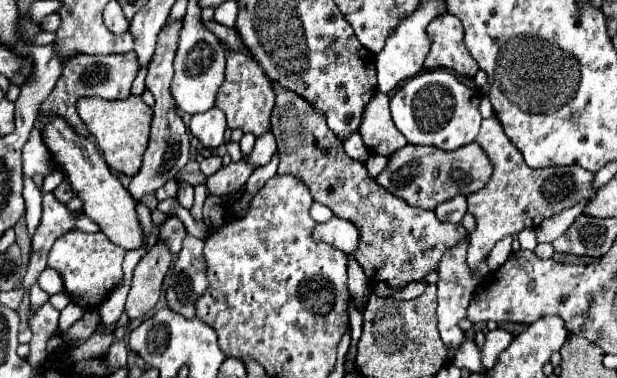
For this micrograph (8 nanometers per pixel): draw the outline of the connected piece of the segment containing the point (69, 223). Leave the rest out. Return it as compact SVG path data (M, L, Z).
M44 193L42 205L44 205L42 221L40 221L40 227L38 227L34 239L32 239L30 265L28 265L28 271L22 279L22 285L26 289L30 289L30 285L38 279L38 275L46 269L50 245L58 237L62 237L64 233L68 233L76 227L76 211L72 211L64 203L56 201L56 197L52 193Z

